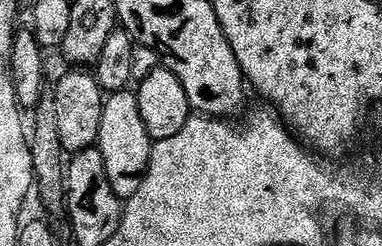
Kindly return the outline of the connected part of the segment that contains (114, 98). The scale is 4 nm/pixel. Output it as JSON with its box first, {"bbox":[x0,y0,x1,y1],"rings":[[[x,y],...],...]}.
{"bbox":[98,90,153,201],"rings":[[[135,90],[111,92],[104,100],[98,146],[102,161],[106,161],[106,177],[110,177],[110,189],[114,189],[121,201],[134,197],[134,193],[142,189],[142,181],[150,165],[153,142],[142,122],[142,109],[138,109]]]}

